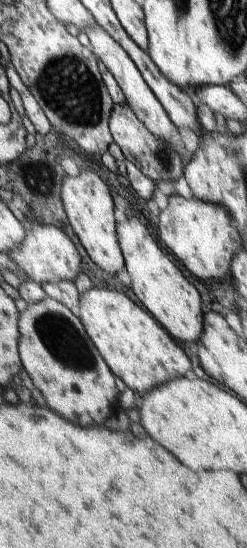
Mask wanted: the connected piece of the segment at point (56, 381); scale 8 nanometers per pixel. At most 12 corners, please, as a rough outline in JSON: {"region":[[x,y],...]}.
{"region":[[28,304],[21,362],[50,409],[104,425],[113,370],[69,306]]}

